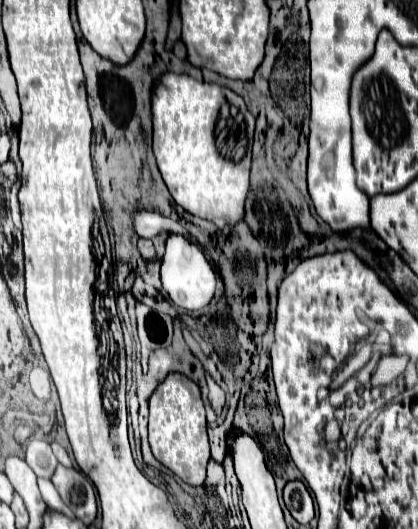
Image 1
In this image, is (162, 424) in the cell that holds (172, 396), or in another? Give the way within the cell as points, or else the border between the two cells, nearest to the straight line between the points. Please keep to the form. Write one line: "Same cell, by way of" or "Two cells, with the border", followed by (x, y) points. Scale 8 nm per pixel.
Same cell, by way of (161, 413)

